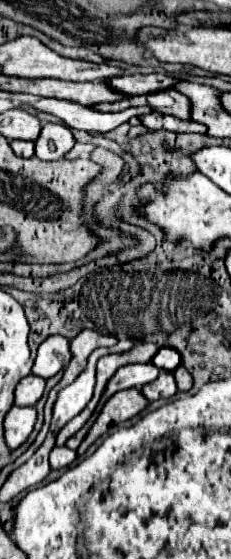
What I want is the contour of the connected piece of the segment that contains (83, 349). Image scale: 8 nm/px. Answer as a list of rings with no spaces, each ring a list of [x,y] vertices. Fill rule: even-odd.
[[[81,331],[73,341],[71,341],[71,363],[65,367],[63,379],[51,389],[49,399],[45,403],[45,423],[43,423],[43,431],[47,433],[47,427],[51,423],[51,409],[53,409],[53,401],[57,391],[61,391],[63,387],[67,387],[69,383],[73,383],[77,379],[77,375],[85,369],[87,365],[87,357],[91,351],[95,351],[97,347],[113,347],[117,343],[115,337],[111,335],[101,335],[101,333],[93,333],[93,331]]]

